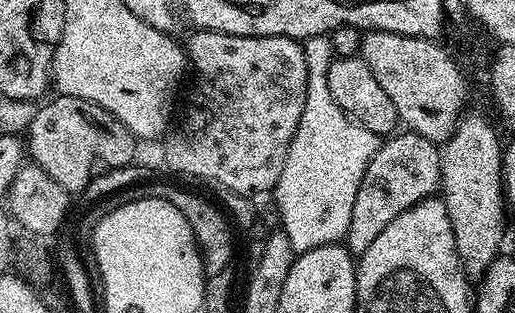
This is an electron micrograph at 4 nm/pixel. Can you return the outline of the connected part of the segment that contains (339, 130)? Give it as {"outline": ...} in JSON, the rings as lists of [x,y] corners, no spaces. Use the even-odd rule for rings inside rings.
{"outline":[[[329,35],[310,36],[301,41],[301,45],[304,62],[308,66],[308,94],[304,102],[304,114],[300,114],[300,126],[288,146],[288,158],[284,158],[284,170],[280,170],[280,178],[272,190],[278,204],[280,231],[288,238],[288,242],[292,242],[295,254],[307,252],[316,246],[345,241],[348,222],[352,222],[352,202],[356,202],[356,190],[360,190],[360,182],[364,182],[364,170],[368,170],[368,162],[372,162],[380,143],[380,137],[372,134],[372,130],[364,130],[364,126],[336,106],[332,90],[328,90],[328,66],[332,66],[336,58]]]}

